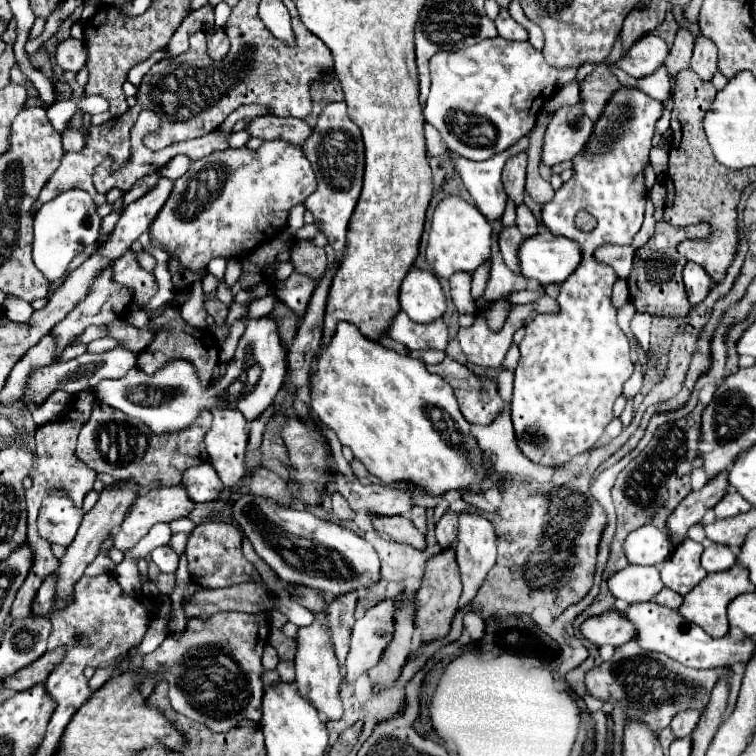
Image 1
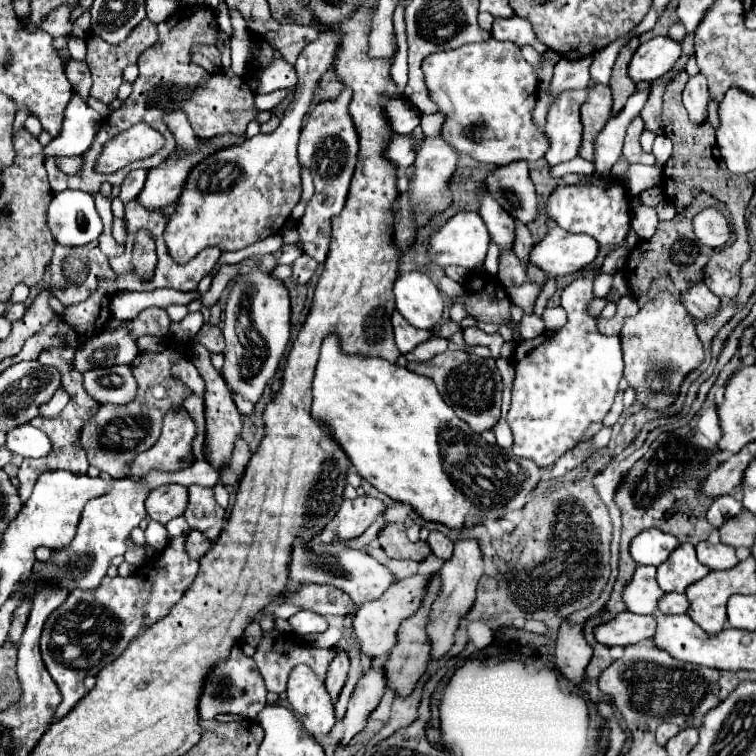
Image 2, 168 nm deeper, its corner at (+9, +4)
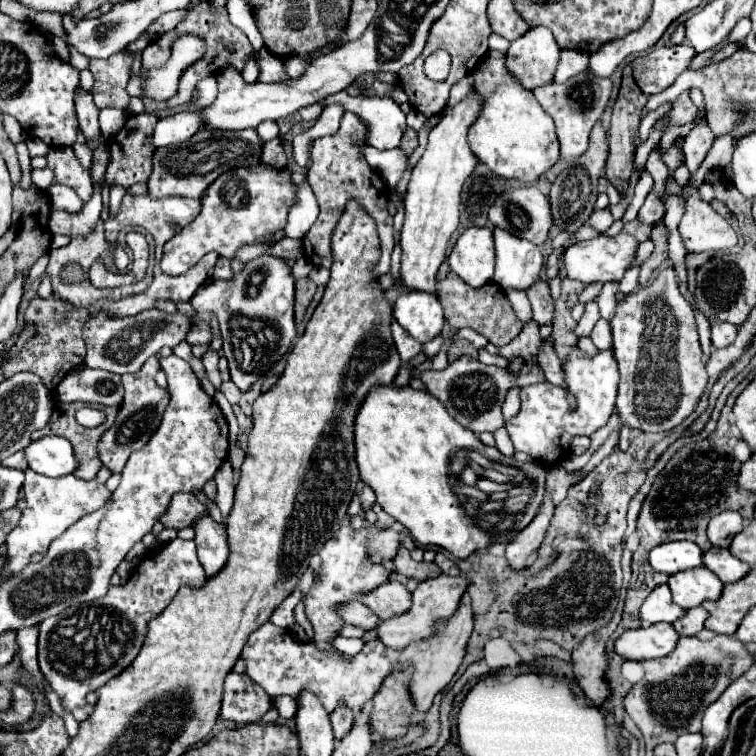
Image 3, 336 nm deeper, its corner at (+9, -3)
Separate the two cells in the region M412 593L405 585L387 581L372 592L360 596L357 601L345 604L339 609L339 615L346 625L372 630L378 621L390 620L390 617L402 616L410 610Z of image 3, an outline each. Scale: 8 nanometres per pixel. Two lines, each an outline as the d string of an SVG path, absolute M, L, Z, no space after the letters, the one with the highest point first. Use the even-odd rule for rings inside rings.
M387 581L358 599L371 608L380 617L380 621L402 616L412 605L412 593L405 585L395 581Z
M359 599L340 607L339 615L346 625L360 627L365 631L376 628L380 621L380 617L377 617L377 614Z

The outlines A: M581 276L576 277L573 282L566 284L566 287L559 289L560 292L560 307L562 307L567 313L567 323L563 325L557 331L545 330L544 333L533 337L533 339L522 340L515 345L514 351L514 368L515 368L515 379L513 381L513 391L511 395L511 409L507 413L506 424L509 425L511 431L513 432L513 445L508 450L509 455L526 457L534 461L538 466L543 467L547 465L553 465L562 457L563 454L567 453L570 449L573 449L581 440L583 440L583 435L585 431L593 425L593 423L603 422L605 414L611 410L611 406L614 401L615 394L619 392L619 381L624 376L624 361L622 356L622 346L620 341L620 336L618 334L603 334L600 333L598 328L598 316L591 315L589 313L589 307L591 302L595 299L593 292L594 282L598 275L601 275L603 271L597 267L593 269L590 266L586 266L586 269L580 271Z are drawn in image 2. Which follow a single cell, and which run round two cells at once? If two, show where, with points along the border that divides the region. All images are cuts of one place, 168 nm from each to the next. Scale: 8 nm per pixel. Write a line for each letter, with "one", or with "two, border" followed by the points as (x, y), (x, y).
A: one

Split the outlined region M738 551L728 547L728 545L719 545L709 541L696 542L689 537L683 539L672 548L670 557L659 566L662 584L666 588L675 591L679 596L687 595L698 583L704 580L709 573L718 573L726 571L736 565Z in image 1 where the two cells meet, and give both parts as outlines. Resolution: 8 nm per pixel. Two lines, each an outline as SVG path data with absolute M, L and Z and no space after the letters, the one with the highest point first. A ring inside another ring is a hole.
M689 537L684 538L682 542L674 545L670 557L659 566L662 584L664 584L666 588L671 589L671 591L678 593L679 596L685 596L692 591L692 589L694 589L698 583L701 583L704 577L709 574L701 565L701 555L703 551L704 543L697 543L689 539Z
M705 541L701 565L707 573L718 573L736 565L737 557L738 551L728 547L728 545Z

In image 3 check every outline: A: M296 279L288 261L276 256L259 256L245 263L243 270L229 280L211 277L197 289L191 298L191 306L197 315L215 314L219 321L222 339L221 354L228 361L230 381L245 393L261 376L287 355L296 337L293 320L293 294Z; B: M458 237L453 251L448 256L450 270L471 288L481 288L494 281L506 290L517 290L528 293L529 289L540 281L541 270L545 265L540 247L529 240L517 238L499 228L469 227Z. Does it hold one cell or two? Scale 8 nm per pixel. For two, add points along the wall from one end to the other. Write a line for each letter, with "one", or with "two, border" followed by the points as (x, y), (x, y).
A: one
B: two, border (494, 229), (495, 264), (493, 280)

